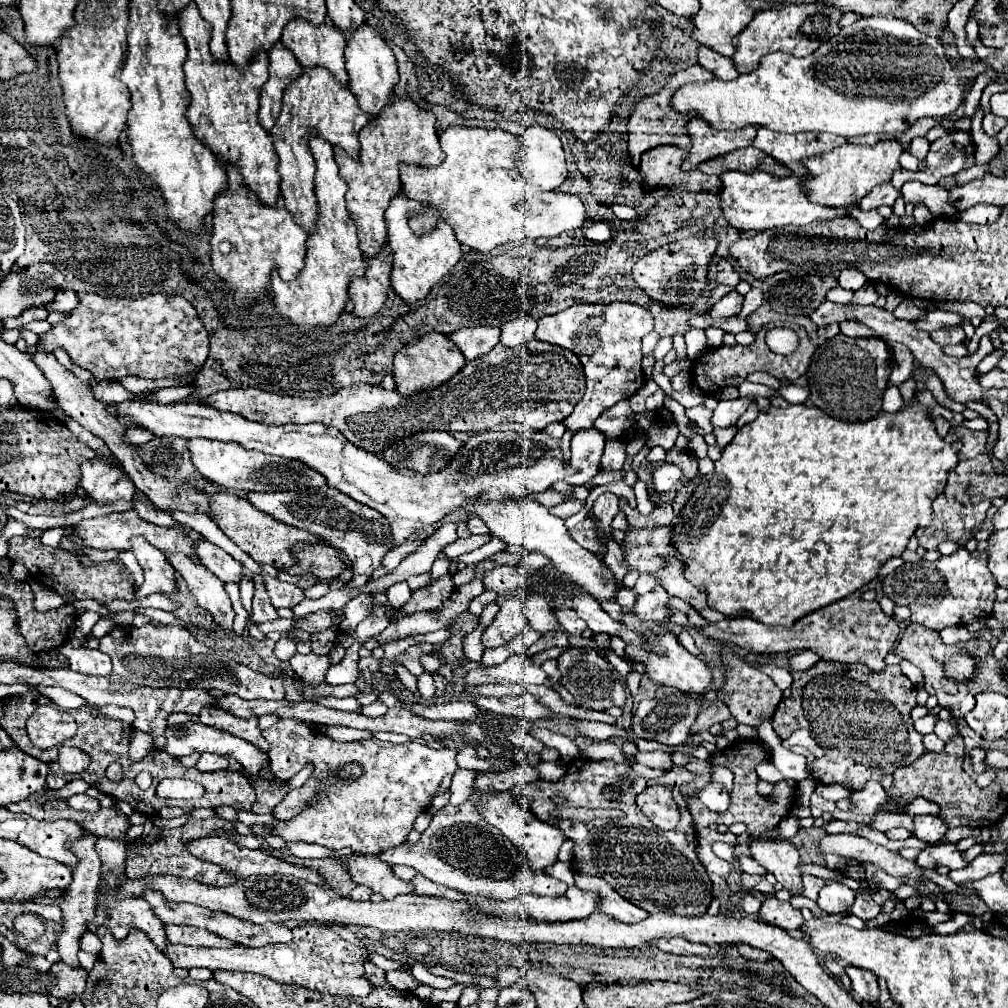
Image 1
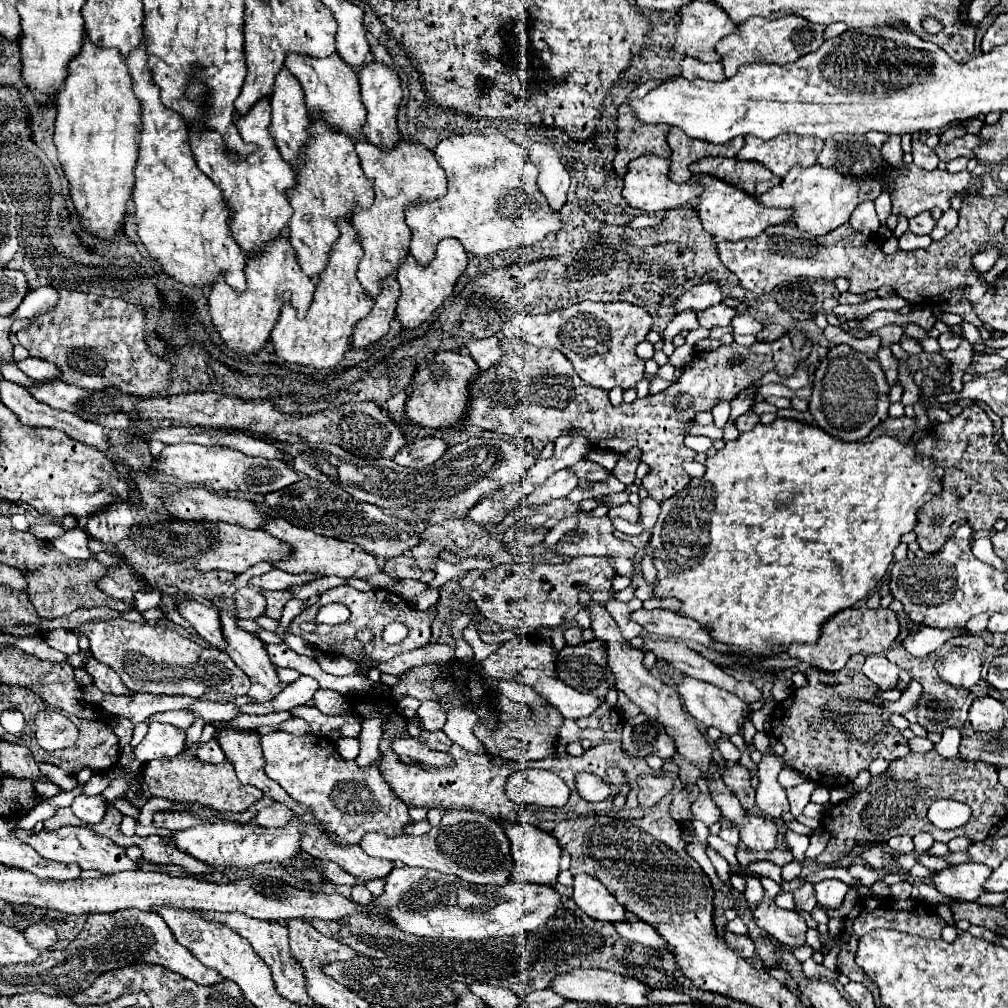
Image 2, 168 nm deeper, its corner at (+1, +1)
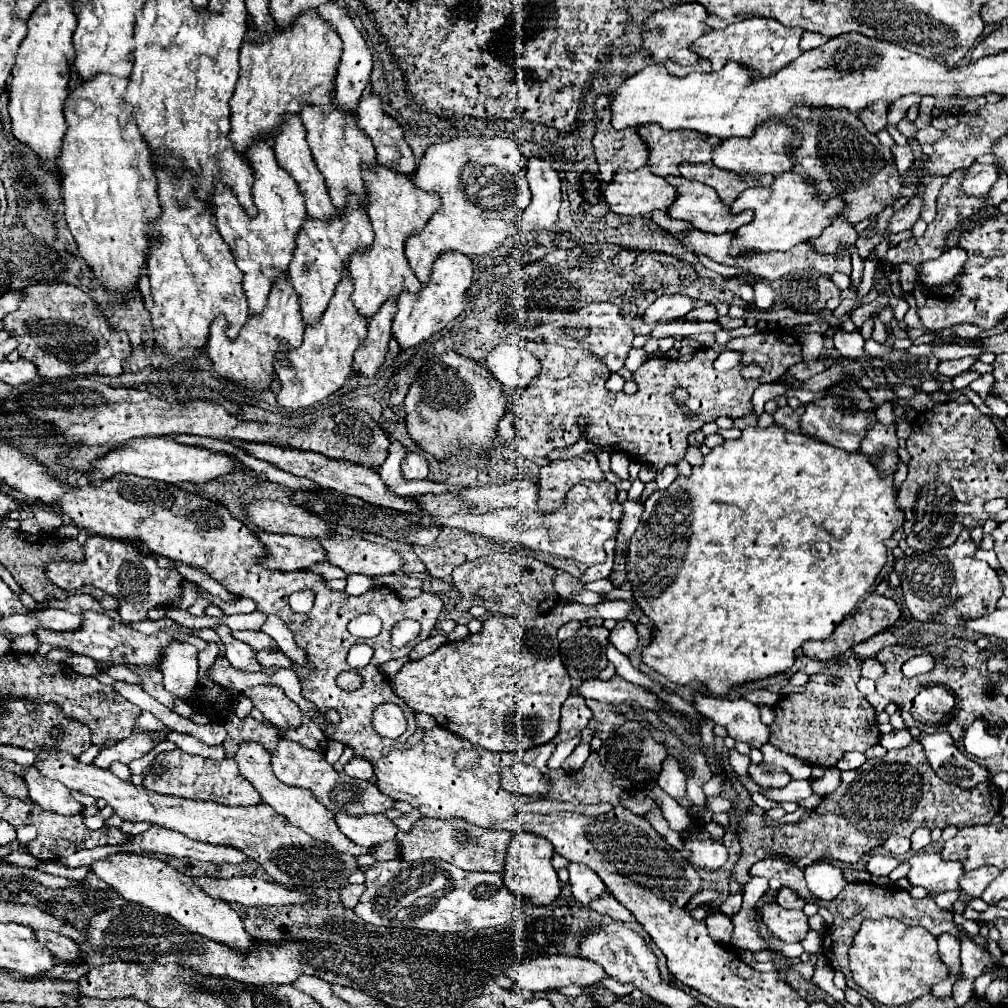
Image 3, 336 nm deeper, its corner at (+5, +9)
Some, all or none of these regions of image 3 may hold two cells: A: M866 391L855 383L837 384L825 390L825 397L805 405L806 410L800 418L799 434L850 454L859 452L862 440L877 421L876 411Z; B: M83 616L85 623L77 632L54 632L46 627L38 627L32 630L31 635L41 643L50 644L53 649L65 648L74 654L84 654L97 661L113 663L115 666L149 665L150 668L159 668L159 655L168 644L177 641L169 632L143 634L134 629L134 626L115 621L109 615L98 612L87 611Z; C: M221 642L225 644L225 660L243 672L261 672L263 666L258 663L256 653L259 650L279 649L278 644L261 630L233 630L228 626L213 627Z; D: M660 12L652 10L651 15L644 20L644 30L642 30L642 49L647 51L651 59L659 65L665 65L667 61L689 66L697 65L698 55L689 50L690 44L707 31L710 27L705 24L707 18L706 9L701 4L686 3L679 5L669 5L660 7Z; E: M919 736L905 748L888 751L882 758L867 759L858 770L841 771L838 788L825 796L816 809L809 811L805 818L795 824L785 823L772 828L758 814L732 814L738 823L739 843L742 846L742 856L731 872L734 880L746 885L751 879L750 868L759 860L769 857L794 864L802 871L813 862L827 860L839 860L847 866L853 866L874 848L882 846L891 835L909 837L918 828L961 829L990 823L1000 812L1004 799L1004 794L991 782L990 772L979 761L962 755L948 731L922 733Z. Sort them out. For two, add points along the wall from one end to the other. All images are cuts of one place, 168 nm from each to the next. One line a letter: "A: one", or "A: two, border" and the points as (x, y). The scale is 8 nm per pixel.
A: one
B: one
C: two, border (231, 631), (230, 633), (236, 639), (247, 643), (256, 651)
D: one
E: two, border (917, 738), (929, 766), (943, 781), (953, 783), (963, 790), (990, 781)

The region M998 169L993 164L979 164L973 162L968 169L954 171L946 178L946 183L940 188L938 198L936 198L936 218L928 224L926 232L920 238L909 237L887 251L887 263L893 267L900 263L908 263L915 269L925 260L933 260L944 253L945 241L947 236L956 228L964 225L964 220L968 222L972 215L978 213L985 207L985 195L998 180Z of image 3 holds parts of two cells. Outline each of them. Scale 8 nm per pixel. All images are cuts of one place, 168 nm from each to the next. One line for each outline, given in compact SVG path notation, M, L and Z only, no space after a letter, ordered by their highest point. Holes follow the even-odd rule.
M974 161L965 169L965 175L959 184L958 196L987 195L998 180L998 174L998 169L993 164L979 164Z
M965 169L961 171L954 171L946 178L946 183L940 188L938 192L938 198L936 198L936 218L928 224L926 232L920 236L920 238L909 237L903 242L898 243L894 247L890 247L887 251L887 263L893 265L893 267L900 265L900 263L908 263L915 269L925 260L933 260L938 258L944 253L945 241L947 236L956 228L964 225L964 220L968 222L972 215L978 213L985 207L985 195L982 196L958 196L959 184L961 184L965 175Z

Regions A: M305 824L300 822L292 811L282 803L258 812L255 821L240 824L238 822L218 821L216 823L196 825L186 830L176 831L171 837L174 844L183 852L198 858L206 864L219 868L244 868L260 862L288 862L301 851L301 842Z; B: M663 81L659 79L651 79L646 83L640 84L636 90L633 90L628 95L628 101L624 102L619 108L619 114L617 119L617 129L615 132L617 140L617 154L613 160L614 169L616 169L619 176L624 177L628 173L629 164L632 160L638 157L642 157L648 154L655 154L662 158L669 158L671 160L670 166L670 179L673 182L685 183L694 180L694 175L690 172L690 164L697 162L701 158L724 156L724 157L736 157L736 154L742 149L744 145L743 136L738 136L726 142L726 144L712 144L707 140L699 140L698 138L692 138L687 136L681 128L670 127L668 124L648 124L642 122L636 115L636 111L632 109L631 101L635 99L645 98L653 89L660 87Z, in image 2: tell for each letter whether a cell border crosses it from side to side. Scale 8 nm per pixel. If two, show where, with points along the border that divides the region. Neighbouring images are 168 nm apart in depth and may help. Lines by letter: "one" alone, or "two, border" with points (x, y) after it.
A: two, border (293, 815), (282, 826), (264, 826), (255, 821)
B: two, border (670, 127), (666, 134), (666, 141), (671, 149), (669, 159)

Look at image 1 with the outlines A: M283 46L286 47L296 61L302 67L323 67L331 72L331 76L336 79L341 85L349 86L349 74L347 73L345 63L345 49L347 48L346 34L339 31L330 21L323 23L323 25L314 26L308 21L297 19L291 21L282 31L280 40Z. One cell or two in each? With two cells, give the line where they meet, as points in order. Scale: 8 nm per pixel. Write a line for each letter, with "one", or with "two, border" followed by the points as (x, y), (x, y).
A: one

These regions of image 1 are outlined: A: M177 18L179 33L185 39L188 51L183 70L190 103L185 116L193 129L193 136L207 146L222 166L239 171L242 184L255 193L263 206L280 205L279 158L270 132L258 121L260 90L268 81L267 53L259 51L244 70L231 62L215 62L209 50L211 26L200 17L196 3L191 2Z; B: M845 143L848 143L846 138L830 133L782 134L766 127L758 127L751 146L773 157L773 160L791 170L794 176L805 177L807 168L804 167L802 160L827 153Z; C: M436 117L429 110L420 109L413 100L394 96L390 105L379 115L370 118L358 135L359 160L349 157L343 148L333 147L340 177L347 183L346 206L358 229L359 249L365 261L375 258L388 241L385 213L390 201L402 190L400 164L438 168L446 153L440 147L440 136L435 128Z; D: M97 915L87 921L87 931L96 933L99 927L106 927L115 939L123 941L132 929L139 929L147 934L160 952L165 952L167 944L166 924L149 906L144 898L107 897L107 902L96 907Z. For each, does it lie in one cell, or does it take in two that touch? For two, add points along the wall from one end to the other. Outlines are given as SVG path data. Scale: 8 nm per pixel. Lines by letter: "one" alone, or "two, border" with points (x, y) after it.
A: one
B: one
C: one
D: one

